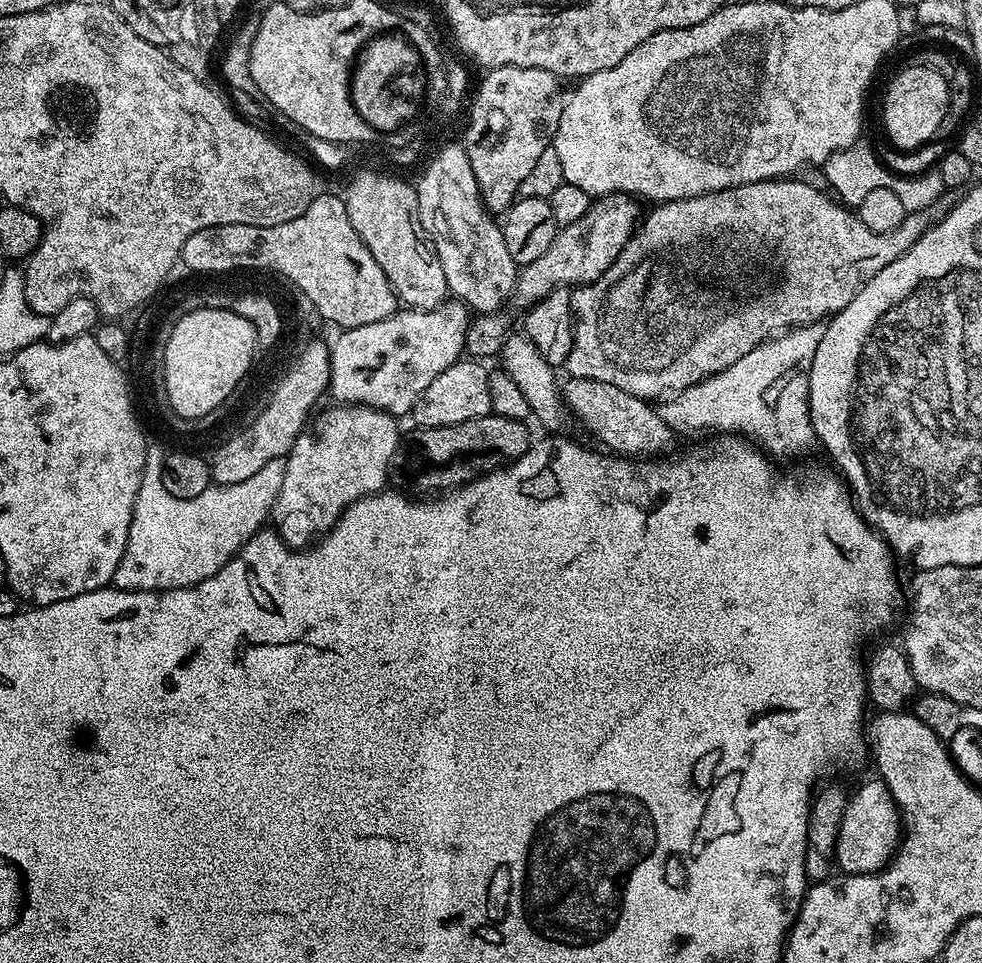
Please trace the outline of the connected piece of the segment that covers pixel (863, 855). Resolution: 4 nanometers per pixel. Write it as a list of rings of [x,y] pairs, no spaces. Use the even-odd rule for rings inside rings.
[[[868,780],[856,793],[848,796],[848,805],[842,814],[842,826],[838,830],[834,861],[841,873],[861,876],[871,872],[883,872],[896,854],[902,839],[900,810],[884,781]]]

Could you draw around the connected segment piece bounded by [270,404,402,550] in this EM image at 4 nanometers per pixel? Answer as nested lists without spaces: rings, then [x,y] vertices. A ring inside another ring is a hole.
[[[346,404],[332,406],[324,416],[316,437],[302,434],[294,442],[294,446],[284,460],[286,478],[282,478],[282,490],[278,490],[278,498],[272,507],[270,517],[275,531],[280,533],[284,543],[290,548],[301,549],[320,539],[336,525],[336,520],[354,501],[364,496],[373,496],[381,491],[388,480],[388,468],[393,467],[396,449],[402,443],[402,431],[397,417],[384,412],[381,408],[368,408],[364,404]]]

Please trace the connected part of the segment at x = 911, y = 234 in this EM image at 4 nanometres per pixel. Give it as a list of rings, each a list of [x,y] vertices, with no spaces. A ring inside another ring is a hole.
[[[781,178],[763,180],[753,184],[739,184],[726,190],[707,192],[685,200],[669,200],[661,203],[652,213],[643,217],[642,223],[628,240],[628,245],[618,254],[618,258],[598,279],[587,286],[580,286],[572,292],[572,311],[574,313],[574,342],[568,355],[566,365],[569,377],[590,378],[594,382],[608,382],[610,386],[618,386],[618,390],[626,390],[626,394],[634,394],[649,402],[657,402],[663,396],[669,398],[677,394],[687,393],[695,384],[701,384],[709,376],[717,376],[722,370],[734,366],[738,358],[746,358],[750,350],[754,350],[766,340],[785,331],[785,329],[802,328],[809,324],[819,324],[825,318],[840,312],[847,304],[878,274],[878,270],[886,270],[890,262],[902,258],[910,246],[924,234],[928,228],[947,215],[950,204],[941,198],[920,212],[909,212],[908,217],[894,230],[886,230],[886,234],[878,234],[869,230],[866,222],[862,222],[855,211],[849,210],[843,203],[837,202],[829,193],[819,192],[800,178]]]

